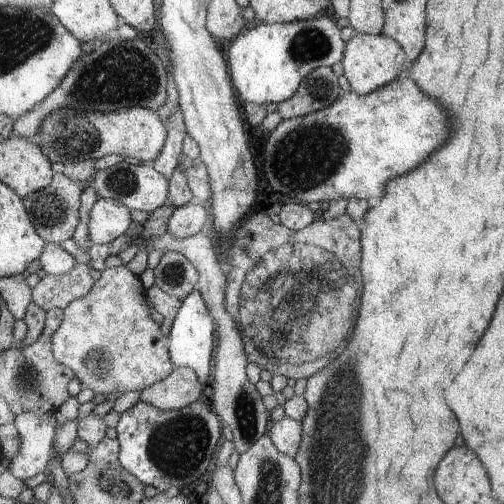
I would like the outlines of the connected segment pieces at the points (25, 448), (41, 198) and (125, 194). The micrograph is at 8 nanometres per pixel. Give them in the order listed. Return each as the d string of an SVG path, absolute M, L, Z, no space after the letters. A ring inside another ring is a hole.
M30 411L18 413L13 423L20 436L20 446L7 471L23 481L45 473L53 452L55 412L42 416Z
M56 173L52 182L45 189L33 192L23 198L26 212L36 228L36 232L48 243L62 244L64 240L73 238L79 223L80 195L84 190L82 183L70 180L63 173Z
M119 163L102 170L97 170L93 176L91 186L95 187L102 199L112 199L125 204L132 210L144 210L152 214L158 207L165 204L169 182L151 164L141 165Z

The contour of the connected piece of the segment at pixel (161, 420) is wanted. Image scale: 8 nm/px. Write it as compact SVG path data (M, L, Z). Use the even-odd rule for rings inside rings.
M138 401L120 415L115 427L120 464L145 486L154 486L156 490L184 488L190 482L196 482L208 470L212 454L223 439L222 427L219 416L201 401L177 411L163 411Z

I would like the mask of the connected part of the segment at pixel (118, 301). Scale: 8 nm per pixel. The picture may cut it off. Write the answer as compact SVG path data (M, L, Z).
M123 264L121 267L105 268L100 279L79 299L72 301L65 309L62 322L52 335L54 358L74 372L83 388L90 388L95 394L124 394L132 390L144 390L172 374L175 366L170 360L168 341L161 326L150 316L145 288L139 277L132 274Z

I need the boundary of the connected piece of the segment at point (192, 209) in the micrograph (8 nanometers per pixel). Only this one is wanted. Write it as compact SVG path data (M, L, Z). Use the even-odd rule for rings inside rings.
M192 201L173 210L167 222L167 231L176 238L185 239L201 232L209 225L210 211L202 204Z

